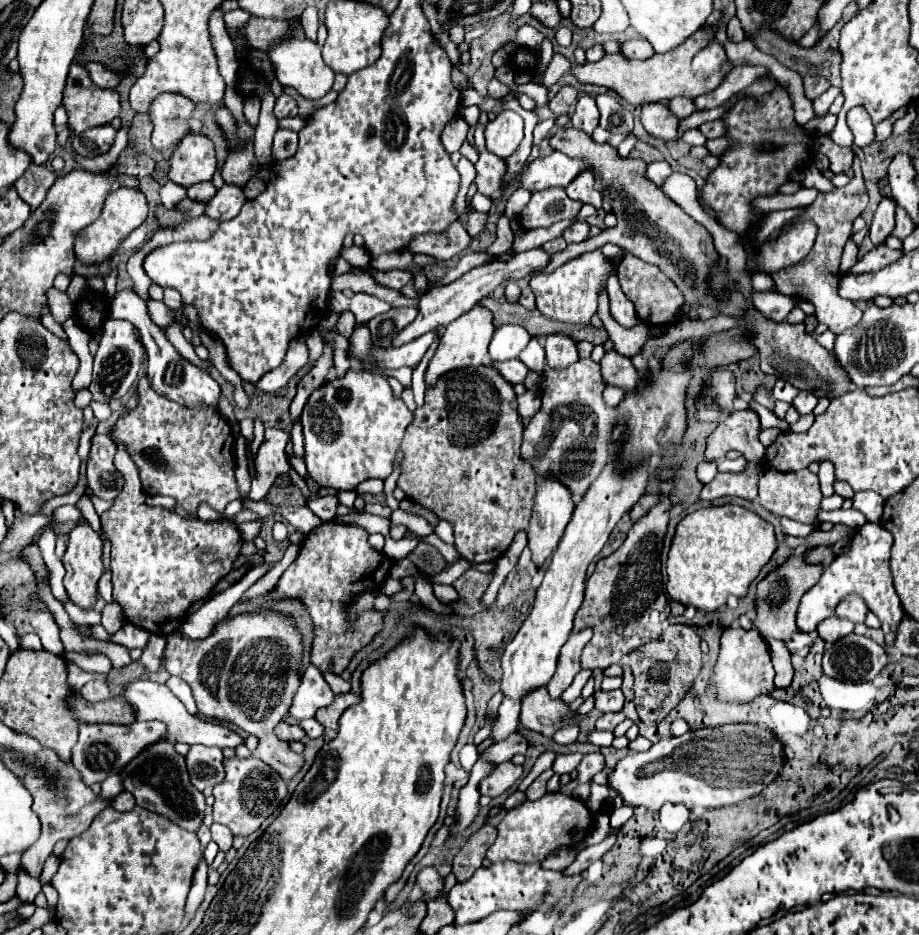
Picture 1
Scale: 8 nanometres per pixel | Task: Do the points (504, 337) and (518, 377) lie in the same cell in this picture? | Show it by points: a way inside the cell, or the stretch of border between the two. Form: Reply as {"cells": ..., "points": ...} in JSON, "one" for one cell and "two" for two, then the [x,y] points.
{"cells":"two","points":[[490,359],[497,362],[508,362],[510,359],[518,358]]}

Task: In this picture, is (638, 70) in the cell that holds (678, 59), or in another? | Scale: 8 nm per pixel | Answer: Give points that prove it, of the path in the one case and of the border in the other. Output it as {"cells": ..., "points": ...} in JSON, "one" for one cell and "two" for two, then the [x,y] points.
{"cells":"one","points":[[661,72]]}

